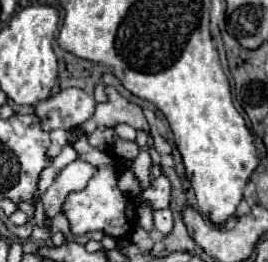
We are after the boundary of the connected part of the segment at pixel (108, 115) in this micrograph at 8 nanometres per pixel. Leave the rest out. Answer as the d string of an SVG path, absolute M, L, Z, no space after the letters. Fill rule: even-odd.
M106 87L108 91L108 101L96 105L96 113L94 117L90 117L90 121L86 121L82 127L76 127L76 131L84 131L84 133L92 133L96 127L106 125L106 127L114 127L118 123L126 123L132 125L134 129L142 129L142 131L150 131L148 121L142 113L142 109L134 103L130 103L128 99L124 99L114 87Z

